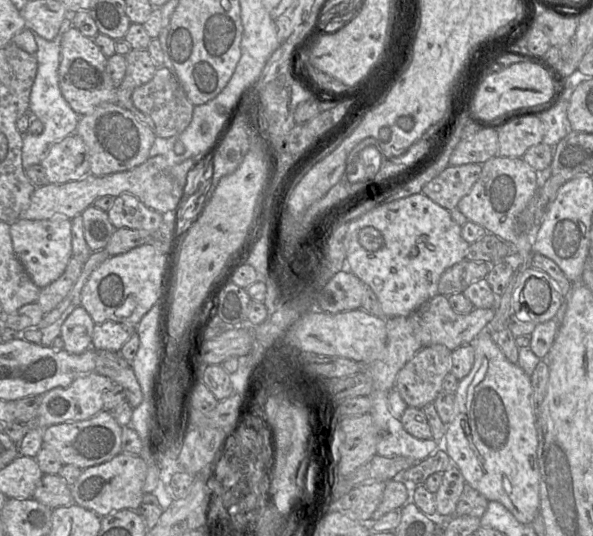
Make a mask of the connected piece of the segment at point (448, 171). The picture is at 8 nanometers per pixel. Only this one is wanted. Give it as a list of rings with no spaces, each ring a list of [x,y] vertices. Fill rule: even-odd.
[[[469,163],[446,167],[422,188],[421,193],[450,211],[469,193],[482,170],[482,164]]]

